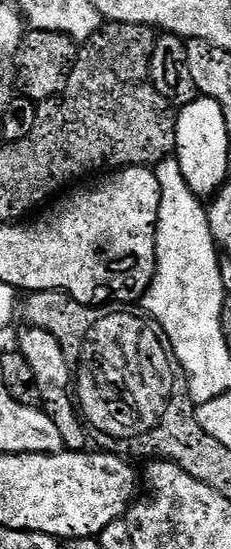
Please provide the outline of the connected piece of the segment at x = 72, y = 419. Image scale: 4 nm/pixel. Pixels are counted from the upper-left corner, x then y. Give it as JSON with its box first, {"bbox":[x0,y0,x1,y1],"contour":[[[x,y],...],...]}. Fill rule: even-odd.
{"bbox":[18,326,88,452],"contour":[[[27,326],[24,334],[19,338],[18,353],[29,360],[29,368],[33,368],[33,376],[37,380],[37,392],[41,392],[41,408],[57,424],[57,432],[61,432],[64,447],[71,452],[83,452],[88,449],[88,427],[77,409],[76,399],[73,397],[73,368],[65,360],[65,352],[61,352],[61,344],[49,332],[36,326]]]}

